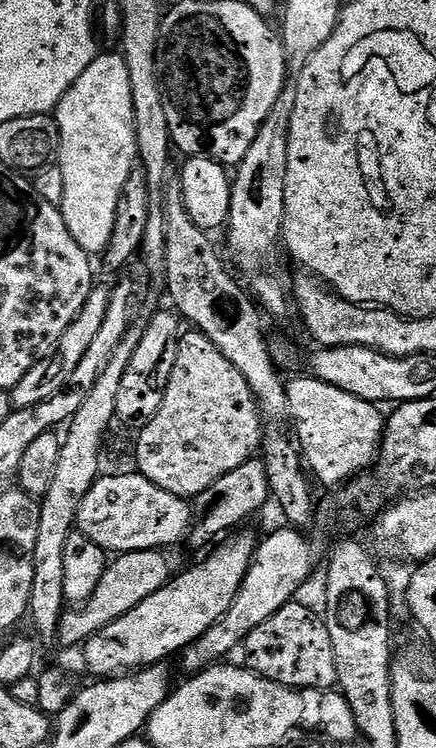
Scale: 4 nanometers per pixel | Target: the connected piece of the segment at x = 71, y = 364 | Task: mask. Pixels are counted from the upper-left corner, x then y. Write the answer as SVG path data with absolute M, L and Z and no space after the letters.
M100 286L93 287L90 298L86 298L86 306L82 306L78 318L74 318L74 322L70 322L66 334L62 334L56 349L46 358L39 360L30 370L30 374L26 374L26 378L22 378L22 382L18 382L18 386L10 389L13 409L38 406L42 402L54 398L54 394L58 394L58 390L62 390L66 386L66 382L70 382L70 374L74 374L78 362L82 362L86 349L94 343L94 337L98 335L98 330L102 330L102 321L106 318L106 310L110 306L111 297L111 291L107 287L105 289Z

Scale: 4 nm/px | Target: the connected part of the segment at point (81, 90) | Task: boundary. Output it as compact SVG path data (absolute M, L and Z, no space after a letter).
M116 50L105 56L104 53L98 54L94 62L90 62L90 66L78 74L78 82L66 90L60 105L54 109L54 119L60 131L58 163L66 182L66 194L58 206L60 213L64 216L70 234L74 234L74 242L78 242L84 252L103 254L110 242L110 234L114 232L114 218L122 198L122 186L126 186L126 178L130 178L133 168L138 164L134 98L130 94L130 70L126 67L123 55Z

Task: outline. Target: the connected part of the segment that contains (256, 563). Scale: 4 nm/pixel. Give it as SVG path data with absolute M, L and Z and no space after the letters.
M283 526L277 532L261 539L256 546L256 553L248 567L246 578L230 606L213 628L208 628L193 644L189 644L179 657L184 667L184 676L191 678L197 672L204 672L213 664L221 663L227 652L232 652L243 645L244 639L266 618L274 618L282 606L293 603L297 599L296 591L307 582L316 568L316 556L312 553L312 544L303 531L291 526Z

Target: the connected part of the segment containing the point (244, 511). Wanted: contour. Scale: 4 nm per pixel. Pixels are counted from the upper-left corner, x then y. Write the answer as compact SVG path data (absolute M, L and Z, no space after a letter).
M250 459L238 470L230 470L230 474L222 474L222 478L214 482L214 486L210 486L202 495L195 497L196 517L190 533L190 544L196 548L204 548L215 536L236 530L231 528L246 523L255 512L262 511L267 504L270 504L271 494L263 459Z

